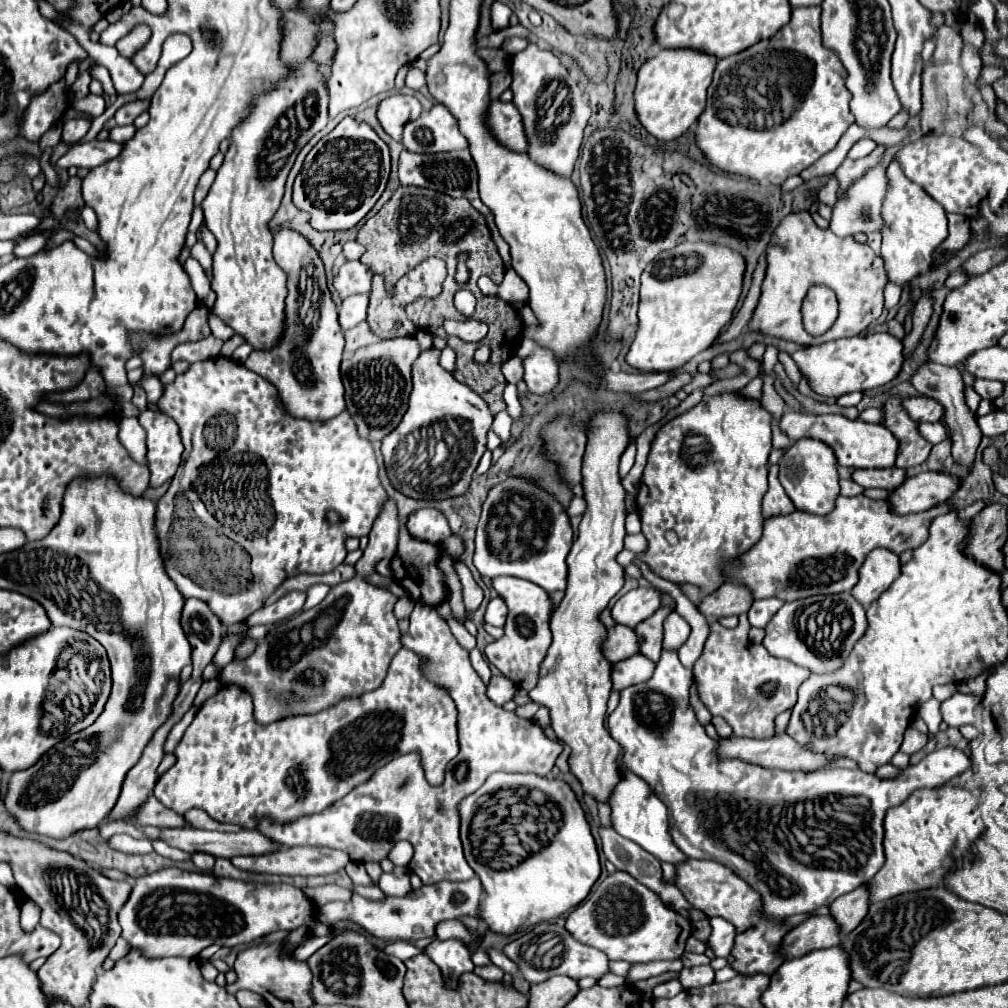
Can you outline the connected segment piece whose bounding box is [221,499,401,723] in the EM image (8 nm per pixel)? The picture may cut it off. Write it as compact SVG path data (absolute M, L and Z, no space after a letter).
M389 499L369 533L367 549L355 563L355 577L333 585L317 607L275 625L249 659L233 661L221 671L223 685L237 683L253 695L257 723L317 713L345 697L359 697L381 685L391 659L401 649L401 631L393 615L397 597L367 583L367 575L375 573L379 561L395 555L397 531L399 517Z

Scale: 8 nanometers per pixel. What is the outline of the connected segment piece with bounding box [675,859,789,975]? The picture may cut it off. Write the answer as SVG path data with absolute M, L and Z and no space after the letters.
M685 859L681 865L675 865L675 887L695 909L705 911L709 917L725 917L737 927L735 947L731 951L735 963L731 963L731 967L735 967L739 973L771 975L783 963L781 955L777 955L777 947L789 929L783 927L781 921L769 921L759 915L761 897L729 867L707 859Z

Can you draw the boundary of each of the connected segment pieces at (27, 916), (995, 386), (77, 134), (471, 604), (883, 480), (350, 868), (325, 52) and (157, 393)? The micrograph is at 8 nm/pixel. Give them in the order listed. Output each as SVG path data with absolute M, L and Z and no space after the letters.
M25 897L25 901L21 903L21 929L23 931L33 931L39 923L39 907Z
M975 379L973 389L983 397L983 399L995 399L1003 391L1001 381L989 381L989 379Z
M85 117L67 119L63 121L63 141L79 141L87 135L89 129L91 129L91 121Z
M455 561L453 567L455 567L455 573L457 573L457 577L461 581L461 587L463 587L463 603L465 603L465 609L469 613L473 613L473 611L479 609L479 605L483 601L483 589L473 581L473 575L467 569L467 565L463 565L461 561Z
M889 467L889 469L855 469L851 479L861 487L877 487L893 491L905 479L905 469Z
M349 863L349 865L345 867L345 871L347 871L347 875L353 879L355 885L373 885L371 877L369 877L367 871L363 869L363 863Z
M325 37L321 39L321 43L317 45L313 57L319 59L319 65L331 65L331 55L335 53L335 39L333 37Z
M159 375L141 377L141 381L137 381L135 385L137 385L137 387L143 387L143 389L145 389L149 403L157 403L157 399L161 397L161 389L163 389L163 383L159 381Z

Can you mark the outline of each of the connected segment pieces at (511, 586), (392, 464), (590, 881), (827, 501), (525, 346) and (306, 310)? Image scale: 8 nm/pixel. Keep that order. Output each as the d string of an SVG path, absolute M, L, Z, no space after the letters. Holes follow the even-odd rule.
M495 577L493 579L495 591L505 599L509 607L509 617L505 623L505 635L485 647L485 655L489 663L493 663L505 677L509 677L517 687L531 691L537 683L539 665L545 657L545 651L551 643L549 621L553 613L553 601L549 593L531 581L519 577Z
M433 347L421 353L413 363L409 407L399 427L381 441L381 453L391 485L403 495L423 501L463 495L487 449L487 431L491 423L493 415L489 413L487 403L439 365L439 349Z
M493 773L481 789L465 797L459 805L461 813L461 841L469 867L483 883L485 899L481 901L481 919L493 933L515 935L541 921L557 919L559 915L575 909L599 879L601 865L597 845L585 821L585 813L571 791L571 787L555 777L539 777L533 773ZM503 839L513 841L517 847L507 847Z
M799 439L785 451L779 461L779 481L797 509L815 515L827 515L835 505L835 497L839 495L837 457L833 455L833 449L829 449L829 445L817 439Z
M523 339L517 347L517 355L523 357L525 365L525 377L527 389L533 395L547 395L551 393L559 383L559 367L549 349L539 347L531 339Z
M291 229L275 233L273 255L277 265L287 273L289 293L285 299L285 329L275 347L263 351L253 349L243 365L277 387L281 405L289 415L295 419L327 421L345 411L345 389L339 375L345 341L337 323L335 303L327 289L325 269L317 251Z

